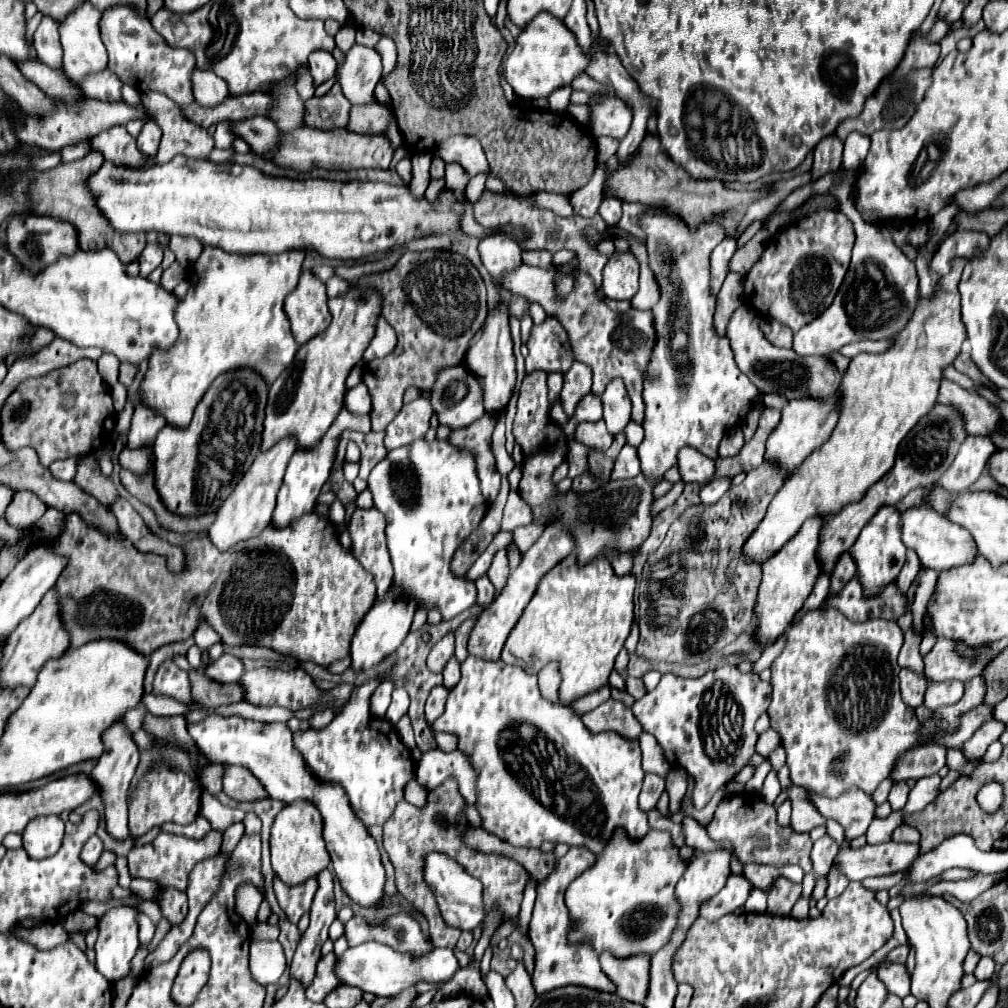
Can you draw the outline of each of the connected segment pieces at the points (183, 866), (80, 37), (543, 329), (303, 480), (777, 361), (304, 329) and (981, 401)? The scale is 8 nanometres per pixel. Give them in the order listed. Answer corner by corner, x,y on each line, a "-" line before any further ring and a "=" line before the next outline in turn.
211,830
209,834
205,834
205,836
199,838
199,840
193,840
193,838
187,838
187,836
175,836
175,834
161,832
153,842
149,842
149,844
145,844
145,846
135,846
135,848
129,852
129,856
127,856
127,858
129,858
129,872
131,872
131,876
153,878
153,880
157,880
159,886
163,886
163,888
171,886
171,888
185,890
189,870
191,870
197,862
219,854
221,840
223,840
223,832
217,832
217,830
=
85,2
83,6
79,6
79,10
71,12
71,16
67,16
67,20
59,26
61,32
61,46
63,46
63,66
65,72
71,80
81,80
87,78
91,74
103,72
107,68
107,50
103,46
101,40
101,30
99,30
99,22
101,22
101,12
95,10
89,2
=
549,316
541,326
533,326
527,348
529,348
529,356
525,358
527,374
535,370
565,374
571,368
571,362
575,360
571,354
571,346
567,342
567,330
563,330
561,322
553,316
=
345,408
341,410
341,414
337,416
337,420
333,422
333,426
329,428
329,432
321,438
321,442
309,450
297,450
291,460
289,460
289,466
287,466
287,472
285,472
285,478
283,478
283,486
279,490
279,496
277,496
277,508
273,512
273,520
271,520
271,526
273,528
285,528
289,526
295,518
303,516
303,514
309,514
313,512
313,506
317,502
317,496
321,492
321,486
327,482
329,478
329,470
331,470
331,464
333,464
333,458
335,458
335,448
337,448
337,440
339,440
339,434
345,430
345,428
351,428
351,430
357,430
368,434
371,432
371,420
369,420
369,414
365,416
355,416
355,414
349,414
=
741,304
735,314
729,320
727,326
727,338
731,340
731,348
735,352
737,366
751,378
759,390
765,394
781,394
787,400
797,398
817,398
817,400
829,400
831,394
839,388
841,372
835,364
827,362
821,356
799,356
795,350
785,350
773,346
765,334
759,328
759,314
753,306
=
305,270
297,288
287,296
285,302
291,332
299,344
305,344
331,324
327,300
325,284
311,270
=
941,378
937,404
955,408
963,418
967,434
989,436
993,430
997,430
997,422
1001,420
999,410
995,410
995,406
991,406
985,398
971,390
961,388
959,384
947,378

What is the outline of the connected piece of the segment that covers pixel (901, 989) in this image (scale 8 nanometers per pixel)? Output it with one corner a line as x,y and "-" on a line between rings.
881,962
877,976
879,976
881,982
887,984
891,994
897,994
899,998
905,998
909,994
911,978
909,978
905,966
899,966
895,962

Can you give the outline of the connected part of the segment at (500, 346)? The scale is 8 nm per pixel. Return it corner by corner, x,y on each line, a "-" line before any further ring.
499,304
495,312
489,312
487,322
479,330
479,334
475,334
475,338
471,340
471,346
465,356
465,366
479,378
479,382
483,382
485,410
501,412
507,406
511,392
515,388
515,356
509,334
509,314
503,304

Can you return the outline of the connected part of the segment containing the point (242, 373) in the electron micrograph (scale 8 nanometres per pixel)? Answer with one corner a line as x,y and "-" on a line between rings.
243,368
243,370
221,374
211,384
203,400
197,404
195,416
187,428
165,426
157,434
153,442
155,488
161,496
161,502
171,514
177,514
181,518
201,518
205,514
215,514
219,510
219,506
225,502
225,498
235,488
237,480
243,478
243,474
249,470
251,462
259,454
267,392
269,392
267,384
253,370

